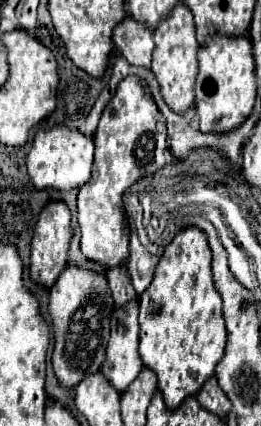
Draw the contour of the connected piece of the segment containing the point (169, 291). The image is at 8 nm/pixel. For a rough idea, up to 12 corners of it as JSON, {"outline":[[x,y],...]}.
{"outline":[[206,234],[166,246],[140,302],[140,356],[170,410],[224,356]]}

